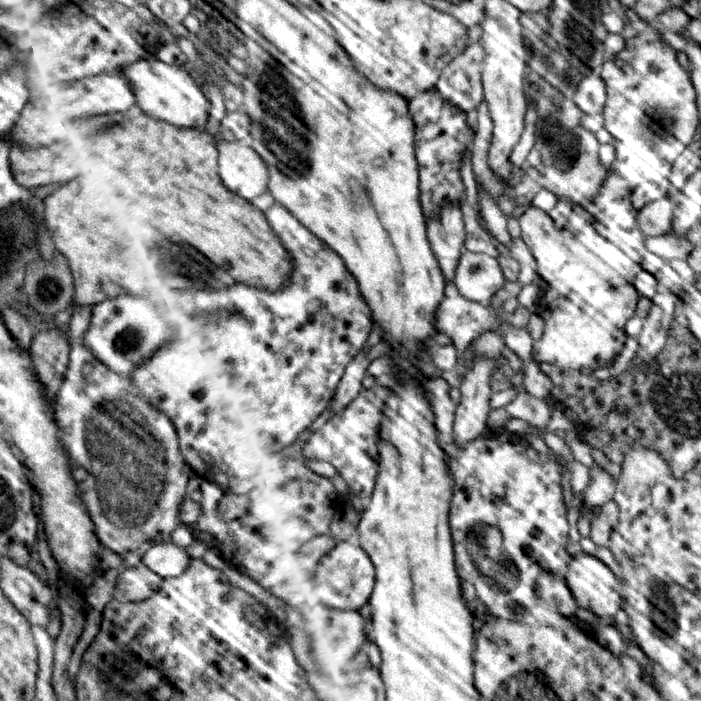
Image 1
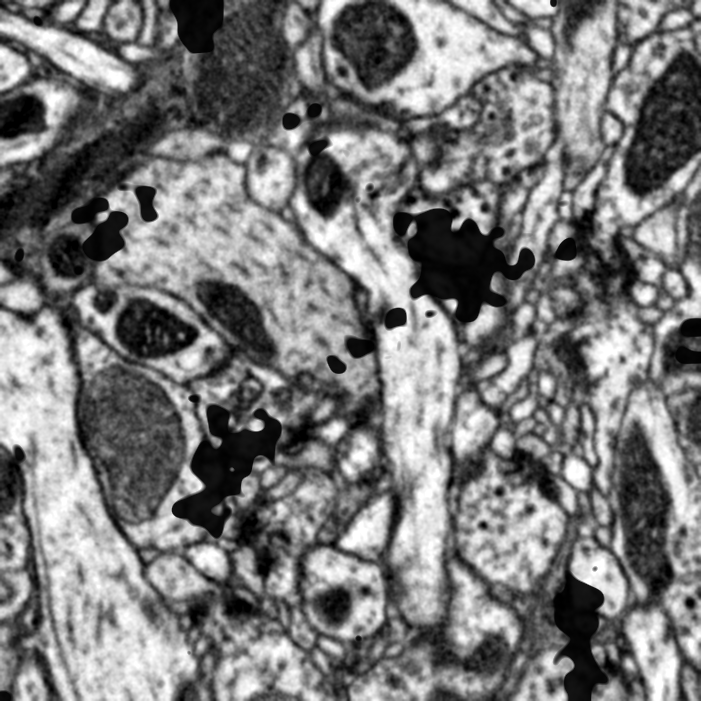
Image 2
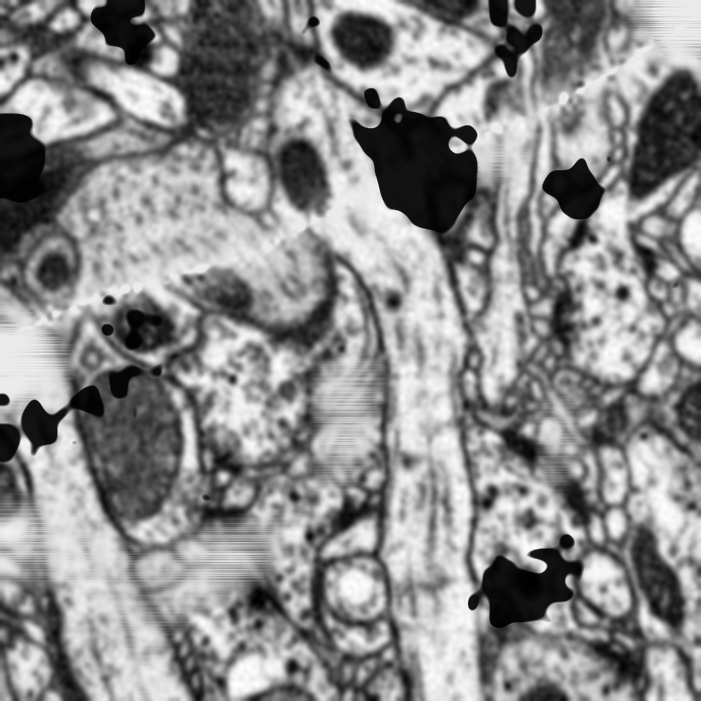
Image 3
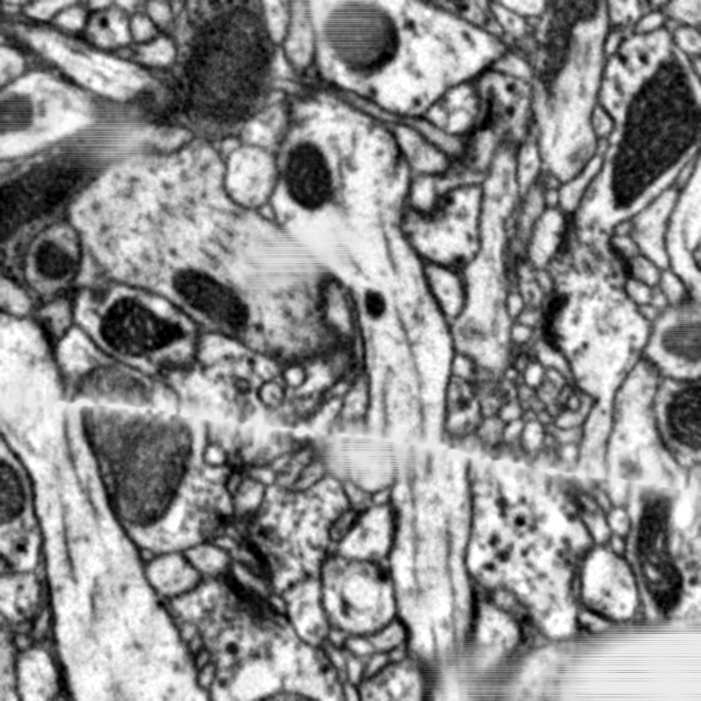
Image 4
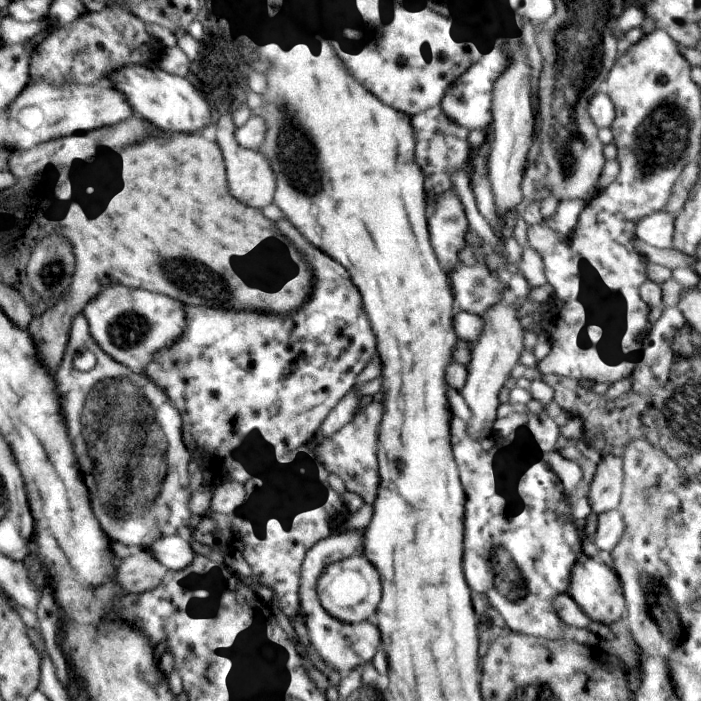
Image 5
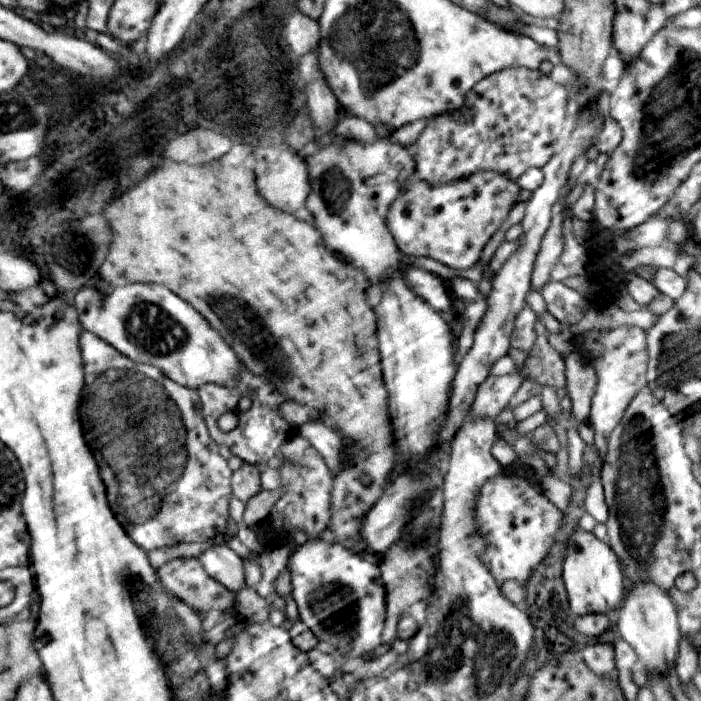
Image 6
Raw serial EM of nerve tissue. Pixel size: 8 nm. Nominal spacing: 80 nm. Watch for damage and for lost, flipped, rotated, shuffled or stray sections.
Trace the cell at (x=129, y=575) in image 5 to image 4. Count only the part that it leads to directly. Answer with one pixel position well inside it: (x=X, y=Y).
(x=173, y=574)

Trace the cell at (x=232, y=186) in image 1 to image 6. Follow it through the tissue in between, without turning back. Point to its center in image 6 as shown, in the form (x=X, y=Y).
(x=284, y=181)

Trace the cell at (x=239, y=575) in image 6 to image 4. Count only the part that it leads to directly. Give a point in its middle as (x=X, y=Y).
(x=210, y=560)

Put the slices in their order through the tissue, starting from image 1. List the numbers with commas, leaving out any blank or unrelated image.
1, 5, 3, 4, 2, 6

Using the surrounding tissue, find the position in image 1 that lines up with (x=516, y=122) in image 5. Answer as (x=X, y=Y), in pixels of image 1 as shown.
(x=512, y=112)

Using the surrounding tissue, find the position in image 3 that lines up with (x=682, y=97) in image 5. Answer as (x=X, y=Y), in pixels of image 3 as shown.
(x=690, y=93)

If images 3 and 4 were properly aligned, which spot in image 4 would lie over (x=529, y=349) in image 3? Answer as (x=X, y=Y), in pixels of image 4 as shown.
(x=511, y=351)

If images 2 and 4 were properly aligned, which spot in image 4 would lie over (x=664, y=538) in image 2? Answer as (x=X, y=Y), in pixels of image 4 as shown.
(x=674, y=539)

